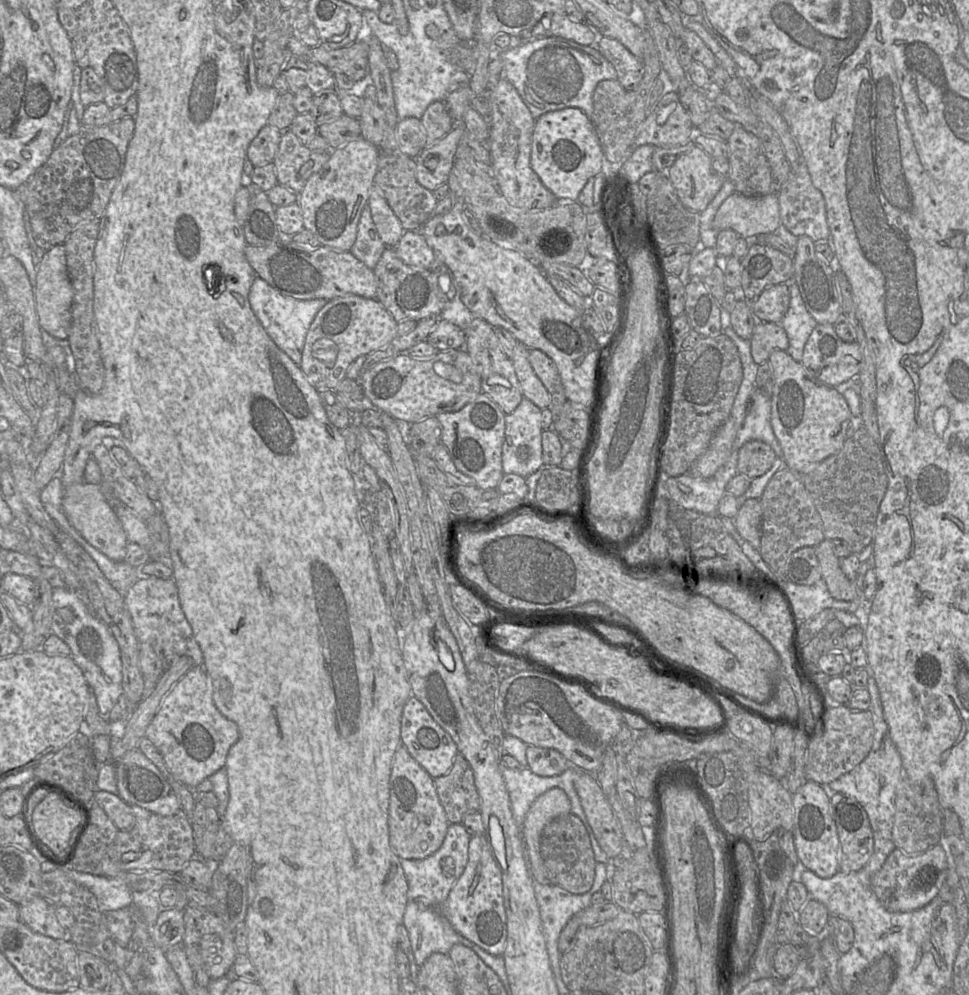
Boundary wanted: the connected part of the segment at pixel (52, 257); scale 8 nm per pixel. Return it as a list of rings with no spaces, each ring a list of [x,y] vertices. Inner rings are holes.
[[[58,244],[45,252],[37,265],[33,289],[41,328],[55,339],[68,339],[71,330],[73,288],[68,275],[64,244]]]

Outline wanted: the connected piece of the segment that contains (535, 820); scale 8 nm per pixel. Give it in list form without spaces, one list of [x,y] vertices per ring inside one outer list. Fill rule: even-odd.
[[[551,788],[531,805],[523,826],[523,854],[535,881],[550,884],[540,854],[540,837],[544,827],[554,819],[571,813],[571,802],[564,790]]]

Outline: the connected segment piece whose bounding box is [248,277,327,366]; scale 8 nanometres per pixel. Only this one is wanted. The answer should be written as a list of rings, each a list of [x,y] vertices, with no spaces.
[[[260,277],[254,279],[248,297],[252,311],[267,334],[277,347],[299,366],[309,327],[316,314],[327,303],[327,300],[298,300],[284,296]]]

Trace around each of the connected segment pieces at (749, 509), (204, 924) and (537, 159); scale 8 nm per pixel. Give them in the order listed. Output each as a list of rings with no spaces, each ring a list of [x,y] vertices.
[[[759,498],[746,500],[734,518],[740,535],[757,550],[760,548],[761,520],[762,507]]]
[[[186,907],[184,910],[185,933],[182,945],[190,966],[202,967],[210,979],[224,977],[232,967],[236,958],[233,933],[213,911]]]
[[[568,107],[547,112],[535,121],[530,165],[555,198],[577,201],[588,180],[601,172],[605,155],[591,120],[579,108]]]

